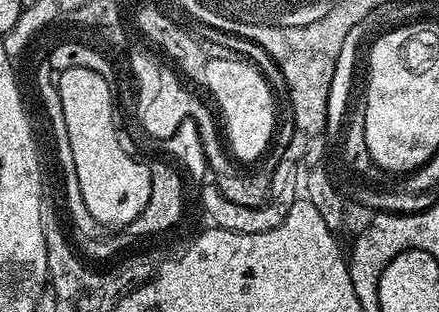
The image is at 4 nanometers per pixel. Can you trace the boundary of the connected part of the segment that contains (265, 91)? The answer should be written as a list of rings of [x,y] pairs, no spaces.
[[[209,57],[206,61],[206,71],[203,80],[203,87],[206,87],[206,89],[209,90],[211,94],[213,94],[213,99],[215,102],[217,102],[217,105],[215,104],[216,110],[219,112],[219,115],[219,110],[221,110],[221,115],[223,118],[225,118],[225,125],[223,121],[223,131],[224,134],[227,136],[228,150],[232,152],[232,154],[236,156],[238,160],[259,158],[260,155],[268,149],[269,142],[271,142],[273,139],[273,91],[271,88],[269,88],[268,81],[265,80],[264,77],[261,76],[260,73],[252,67],[251,64],[244,63],[244,61],[241,59],[215,59],[215,57]]]

